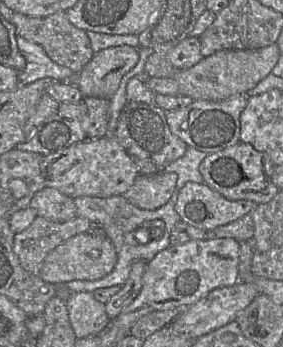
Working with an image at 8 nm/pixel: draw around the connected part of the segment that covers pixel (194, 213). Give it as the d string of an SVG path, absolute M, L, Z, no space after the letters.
M188 182L180 190L174 208L183 222L211 231L218 226L226 225L251 213L255 206L256 204L251 200L228 200L211 189L205 182L202 184Z

